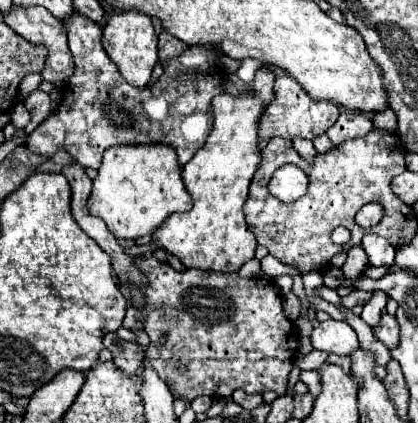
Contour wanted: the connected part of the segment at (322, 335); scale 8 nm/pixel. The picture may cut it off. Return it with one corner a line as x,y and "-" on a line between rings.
327,319
319,323
311,333
311,345
319,351
329,351
337,355
349,355
359,347
357,335
345,321

